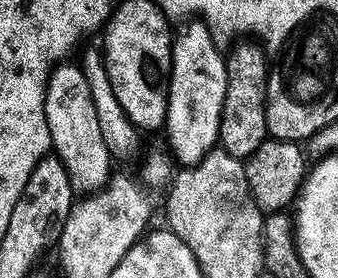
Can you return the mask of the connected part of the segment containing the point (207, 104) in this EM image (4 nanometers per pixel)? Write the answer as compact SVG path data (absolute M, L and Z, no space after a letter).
M201 19L191 21L194 22L184 26L172 41L172 72L168 77L170 109L164 126L174 140L173 156L182 167L199 165L219 144L218 128L231 82L227 58L226 61L222 58L210 26Z

